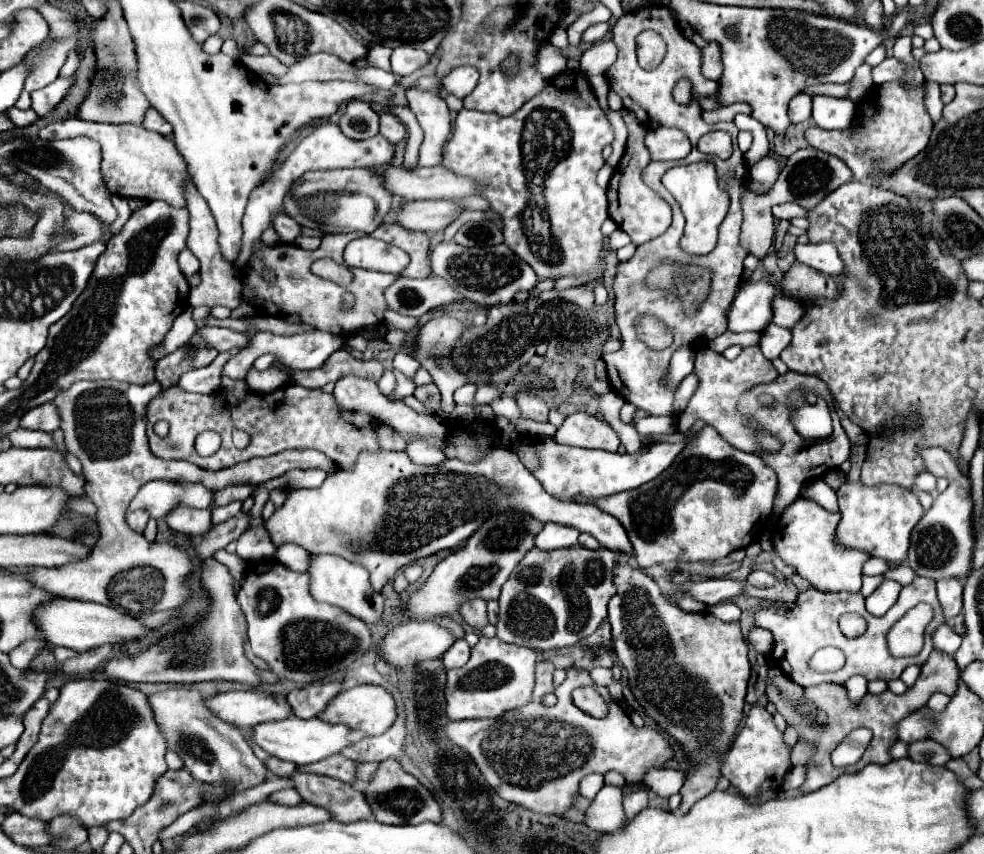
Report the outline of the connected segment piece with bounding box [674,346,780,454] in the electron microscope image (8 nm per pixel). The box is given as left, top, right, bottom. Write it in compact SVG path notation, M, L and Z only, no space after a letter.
M758 346L744 348L736 360L726 360L722 354L708 348L698 349L693 372L698 374L700 384L692 394L686 410L680 412L678 416L674 416L678 432L690 432L694 428L694 424L698 420L702 420L704 424L716 428L720 432L720 436L724 436L724 440L728 440L734 448L740 448L742 452L758 454L758 452L778 452L780 450L780 440L776 440L774 436L768 436L768 432L758 432L756 420L752 420L750 416L742 416L738 412L738 398L744 392L748 392L748 388L754 388L758 384L768 384L778 378L776 368L772 366L770 360L766 360L762 356Z

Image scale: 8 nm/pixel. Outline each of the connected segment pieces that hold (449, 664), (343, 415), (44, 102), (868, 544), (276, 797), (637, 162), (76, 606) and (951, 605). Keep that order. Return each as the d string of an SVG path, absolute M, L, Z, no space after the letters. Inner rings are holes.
M462 638L462 640L456 640L456 642L452 644L452 648L448 648L448 652L444 652L444 656L442 656L440 660L442 660L444 668L450 670L450 668L460 668L460 666L464 666L464 664L468 662L468 658L470 658L470 646L468 646L468 642Z
M298 384L282 386L266 396L252 398L250 394L244 400L238 400L236 396L232 396L232 392L224 390L216 390L216 394L214 392L190 394L184 392L180 386L170 386L160 396L156 396L156 400L148 404L146 422L148 422L146 426L148 444L154 456L164 460L188 460L204 470L220 470L234 466L242 460L250 460L254 456L274 456L284 450L304 450L304 448L320 450L328 458L332 458L340 470L348 470L352 468L352 464L356 464L356 456L360 452L376 452L376 448L380 448L378 428L382 426L376 416L366 412L344 410L342 406L336 404L332 394L326 394L320 388L310 390ZM186 414L198 414L198 420ZM160 420L168 420L170 424L170 432L164 438L160 438L154 432L154 424ZM226 428L238 428L248 432L250 444L242 450L236 450L232 440L228 440L226 436ZM204 430L214 430L222 436L220 450L208 458L192 454L194 438Z
M58 78L52 84L48 84L46 88L40 88L36 92L32 92L32 110L38 116L48 114L70 90L70 86L74 84L74 78Z
M844 482L838 490L838 504L842 520L836 528L836 544L842 548L868 552L874 558L882 558L888 562L890 570L898 568L906 560L910 532L924 514L924 508L920 506L914 492L890 484L868 488L860 482Z
M294 788L278 790L278 792L270 794L270 798L268 798L268 800L278 802L278 804L286 804L286 806L296 806L296 804L300 804L300 802L302 802L300 794L298 794L298 792L294 792Z
M622 110L624 122L628 126L628 144L626 144L626 152L616 168L616 172L610 178L608 184L608 214L610 218L618 224L620 230L624 230L630 238L632 244L644 244L650 242L652 238L664 234L670 226L670 218L672 218L672 210L670 206L656 194L652 192L644 182L642 182L642 170L650 164L650 154L644 146L644 136L646 136L646 126L638 124L636 116L630 110ZM614 192L616 192L616 200L614 200Z
M54 598L44 604L40 604L34 610L34 624L44 634L44 640L54 646L64 646L76 652L92 650L102 644L114 644L114 642L128 642L134 638L140 638L148 634L148 628L142 626L140 620L134 616L128 616L124 612L118 612L116 608L108 608L94 602L80 602L80 600L66 600L66 598Z
M956 578L938 582L938 600L944 612L944 618L954 618L962 610L962 586Z

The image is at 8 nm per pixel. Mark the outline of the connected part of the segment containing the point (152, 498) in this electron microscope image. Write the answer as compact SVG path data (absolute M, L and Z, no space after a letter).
M154 480L144 484L136 498L128 504L128 510L146 508L146 512L160 520L164 518L176 504L186 504L190 508L208 508L212 502L212 492L202 484L178 484Z

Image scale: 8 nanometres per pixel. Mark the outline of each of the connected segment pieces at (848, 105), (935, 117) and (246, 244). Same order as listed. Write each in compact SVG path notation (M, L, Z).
M814 96L812 120L824 130L848 130L854 124L856 104L850 98Z
M925 81L926 93L925 93L925 108L929 113L933 122L938 122L942 117L942 110L944 103L941 99L940 85L932 82Z
M320 124L314 128L312 134L308 134L300 144L298 148L288 156L288 160L258 188L252 190L252 196L248 200L248 206L246 206L246 214L244 214L244 220L242 220L242 230L244 230L244 236L242 236L242 250L240 250L240 260L236 260L236 268L244 266L246 260L250 258L250 252L254 248L254 244L260 240L260 234L264 228L270 228L272 226L272 216L276 212L282 212L282 198L290 192L292 184L308 170L330 170L330 168L382 168L386 164L390 164L394 156L394 146L384 140L384 136L376 134L368 140L350 140L346 138L340 128L336 124Z

